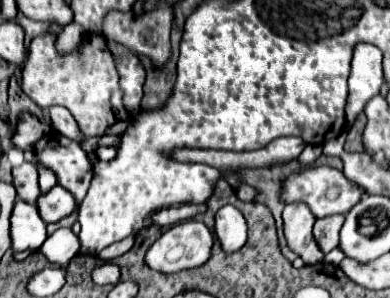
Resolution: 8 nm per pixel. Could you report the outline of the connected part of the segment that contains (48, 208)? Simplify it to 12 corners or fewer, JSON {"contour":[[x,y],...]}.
{"contour":[[55,185],[37,199],[45,223],[75,213],[79,203]]}

